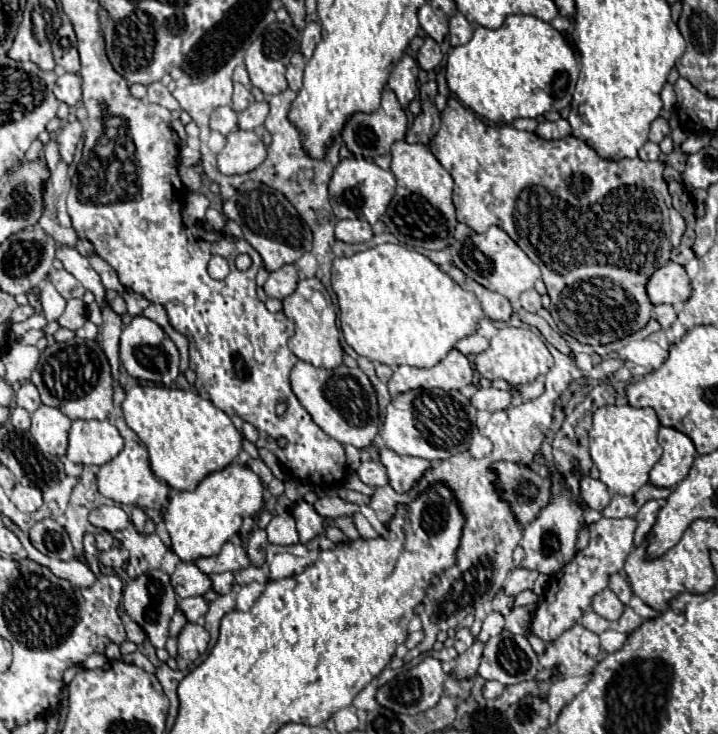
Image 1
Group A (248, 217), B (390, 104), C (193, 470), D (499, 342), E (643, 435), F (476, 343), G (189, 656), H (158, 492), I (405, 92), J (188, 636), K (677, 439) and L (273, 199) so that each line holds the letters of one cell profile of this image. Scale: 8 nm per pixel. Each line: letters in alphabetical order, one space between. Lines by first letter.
A L
B
C
D
E
F
G J
H
I
K

